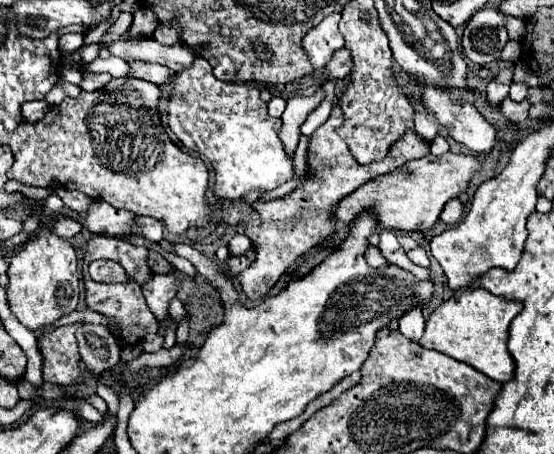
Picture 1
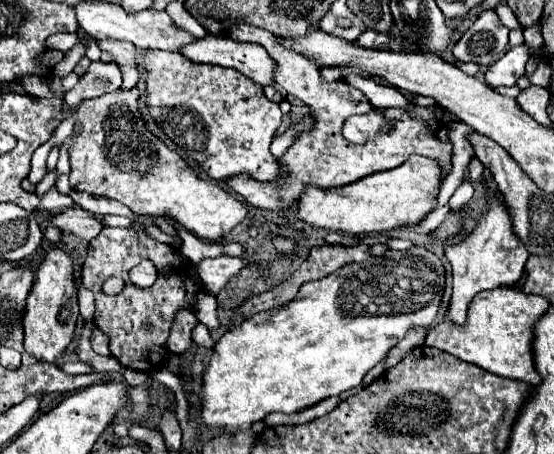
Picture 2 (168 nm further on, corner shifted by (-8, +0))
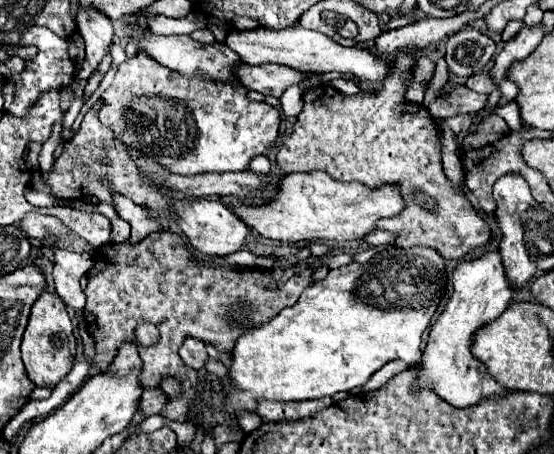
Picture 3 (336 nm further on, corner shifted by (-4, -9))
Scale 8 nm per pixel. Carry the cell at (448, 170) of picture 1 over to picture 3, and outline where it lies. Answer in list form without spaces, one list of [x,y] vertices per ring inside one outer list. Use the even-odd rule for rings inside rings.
[[[326,172],[286,174],[274,198],[262,206],[230,206],[228,208],[244,220],[250,228],[270,240],[278,242],[310,242],[310,240],[358,240],[374,230],[380,218],[396,216],[404,208],[404,200],[394,186],[372,190],[360,182],[338,182]]]

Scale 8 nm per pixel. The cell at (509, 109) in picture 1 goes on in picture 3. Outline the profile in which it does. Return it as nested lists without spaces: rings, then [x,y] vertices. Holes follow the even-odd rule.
[[[452,86],[443,96],[437,97],[427,110],[434,119],[448,118],[459,114],[474,114],[486,104],[488,96],[476,94],[466,86]]]

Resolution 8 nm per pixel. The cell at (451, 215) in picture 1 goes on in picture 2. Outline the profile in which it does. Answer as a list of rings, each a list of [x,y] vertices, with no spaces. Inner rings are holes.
[[[464,179],[464,183],[450,197],[450,209],[452,211],[460,211],[470,199],[472,199],[472,185],[470,185],[468,179]]]

